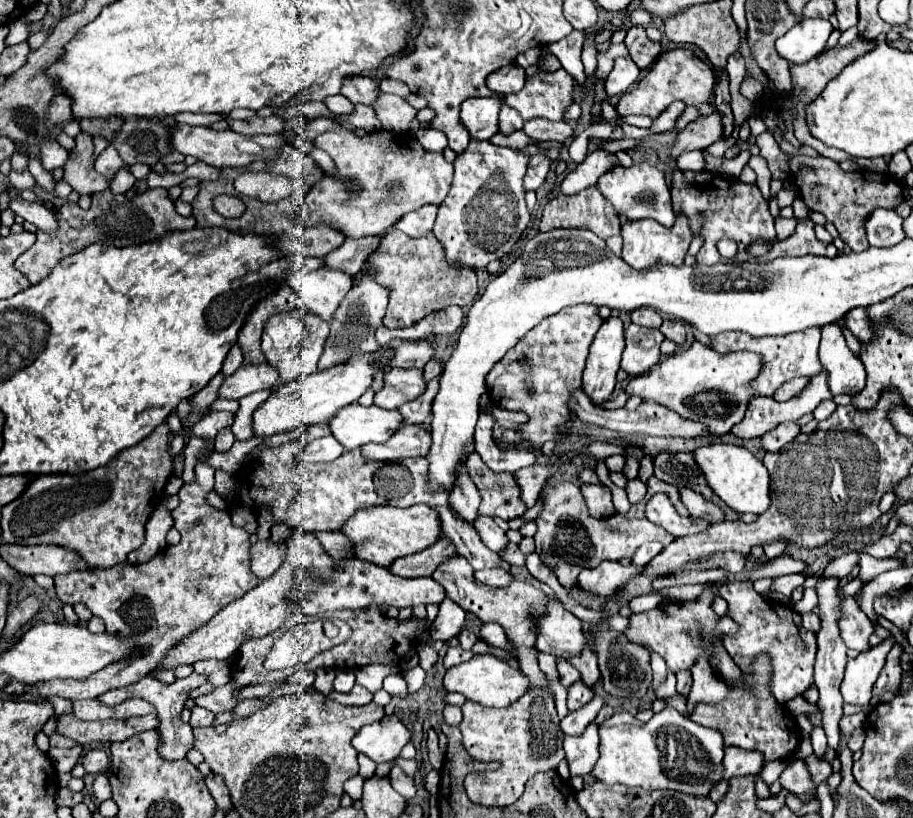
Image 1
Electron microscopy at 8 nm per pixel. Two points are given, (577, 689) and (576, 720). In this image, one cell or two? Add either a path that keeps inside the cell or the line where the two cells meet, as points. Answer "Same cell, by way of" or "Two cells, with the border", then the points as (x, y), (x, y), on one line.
Two cells, with the border (569, 711), (577, 711), (578, 709), (584, 707), (586, 703), (589, 703), (595, 697), (595, 694), (597, 692)

